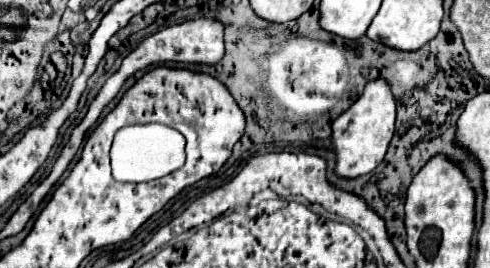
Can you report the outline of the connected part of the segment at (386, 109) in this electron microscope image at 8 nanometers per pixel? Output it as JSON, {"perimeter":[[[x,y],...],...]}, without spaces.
{"perimeter":[[[383,79],[369,81],[361,97],[331,123],[331,129],[333,129],[331,149],[335,151],[337,157],[333,171],[337,177],[355,179],[373,171],[383,161],[389,141],[395,133],[395,97],[389,85]]]}

